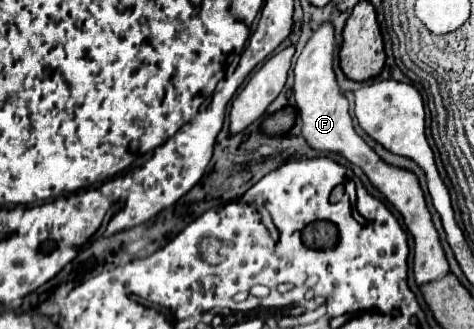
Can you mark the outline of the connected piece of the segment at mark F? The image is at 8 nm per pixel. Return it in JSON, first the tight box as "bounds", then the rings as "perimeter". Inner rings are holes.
{"bounds":[294,21,448,285],"perimeter":[[[330,21],[322,23],[318,31],[310,37],[306,47],[302,49],[296,67],[294,67],[294,99],[298,117],[302,121],[302,135],[306,137],[308,145],[322,153],[342,153],[350,163],[364,169],[368,179],[384,193],[384,197],[402,213],[406,227],[414,235],[414,277],[418,285],[442,279],[448,271],[448,259],[440,241],[440,233],[434,227],[432,213],[426,205],[424,191],[420,187],[418,175],[400,169],[394,165],[388,165],[380,159],[380,155],[356,133],[352,117],[348,113],[348,99],[338,87],[336,73],[334,73],[334,25]]]}

